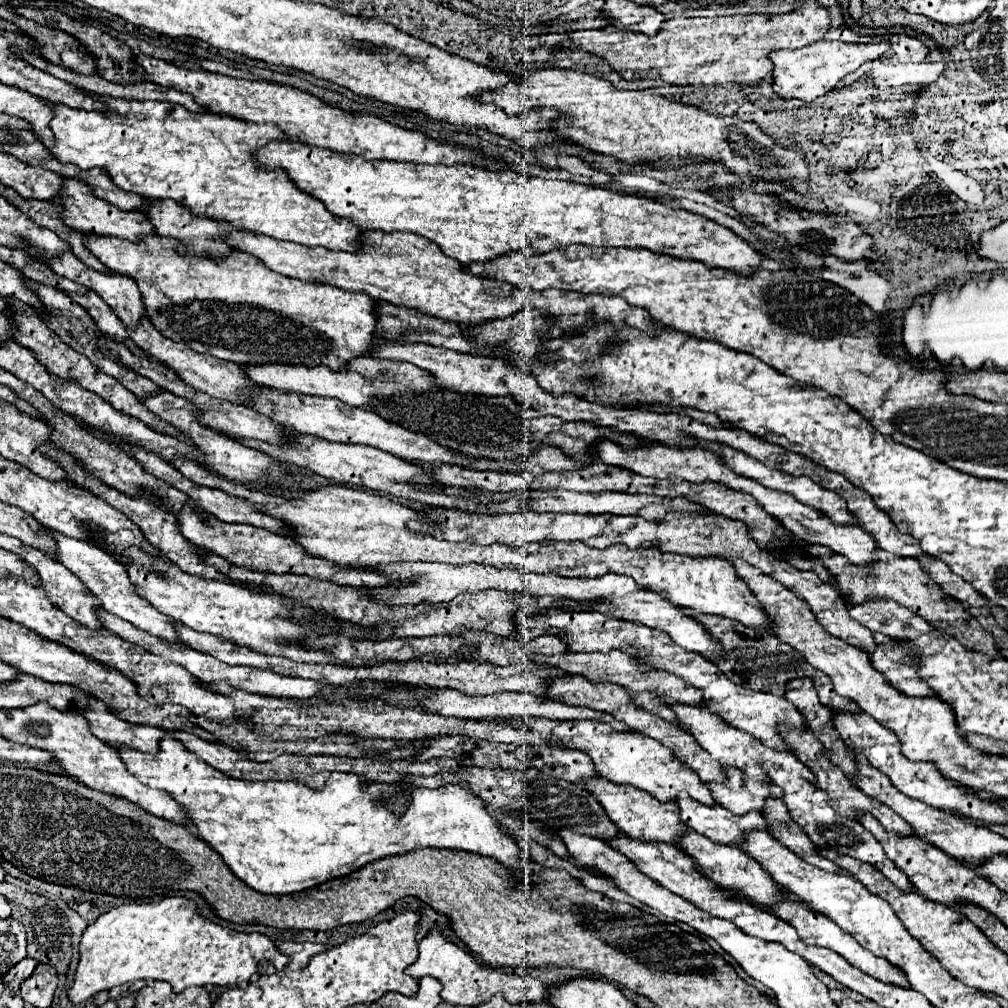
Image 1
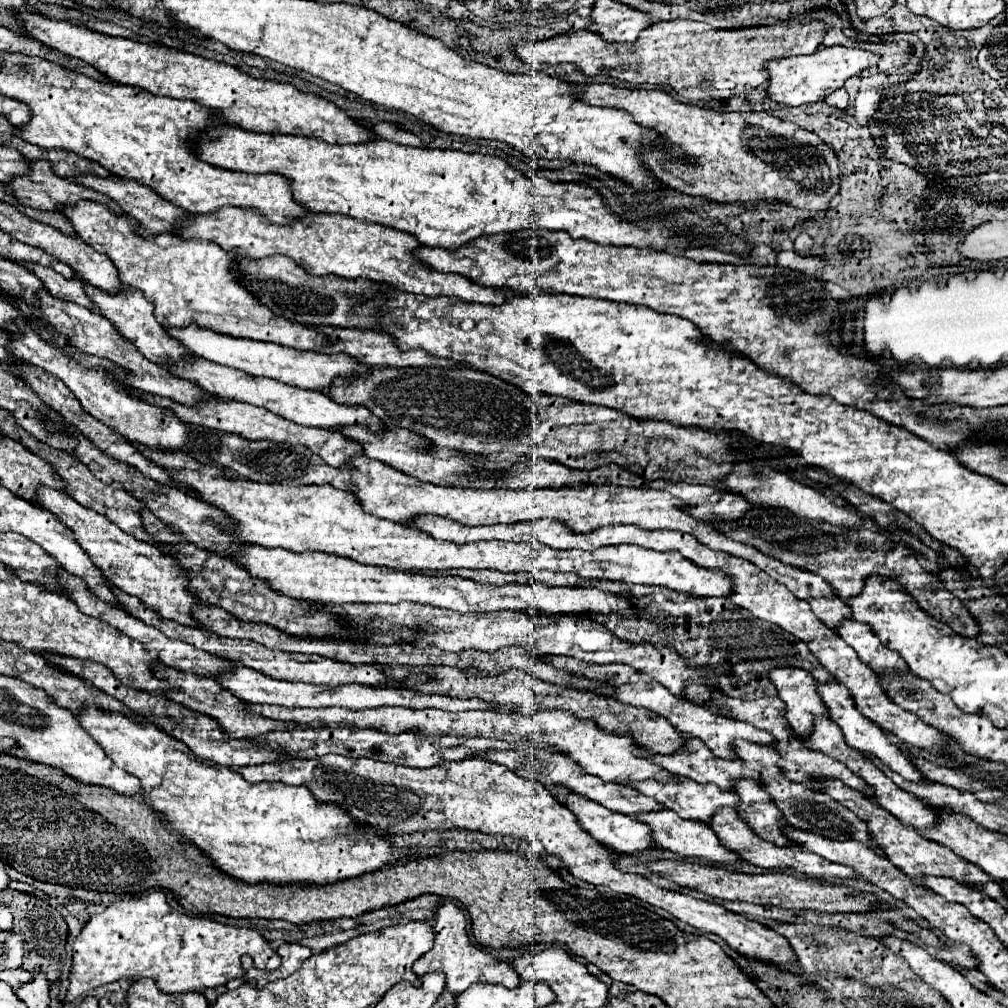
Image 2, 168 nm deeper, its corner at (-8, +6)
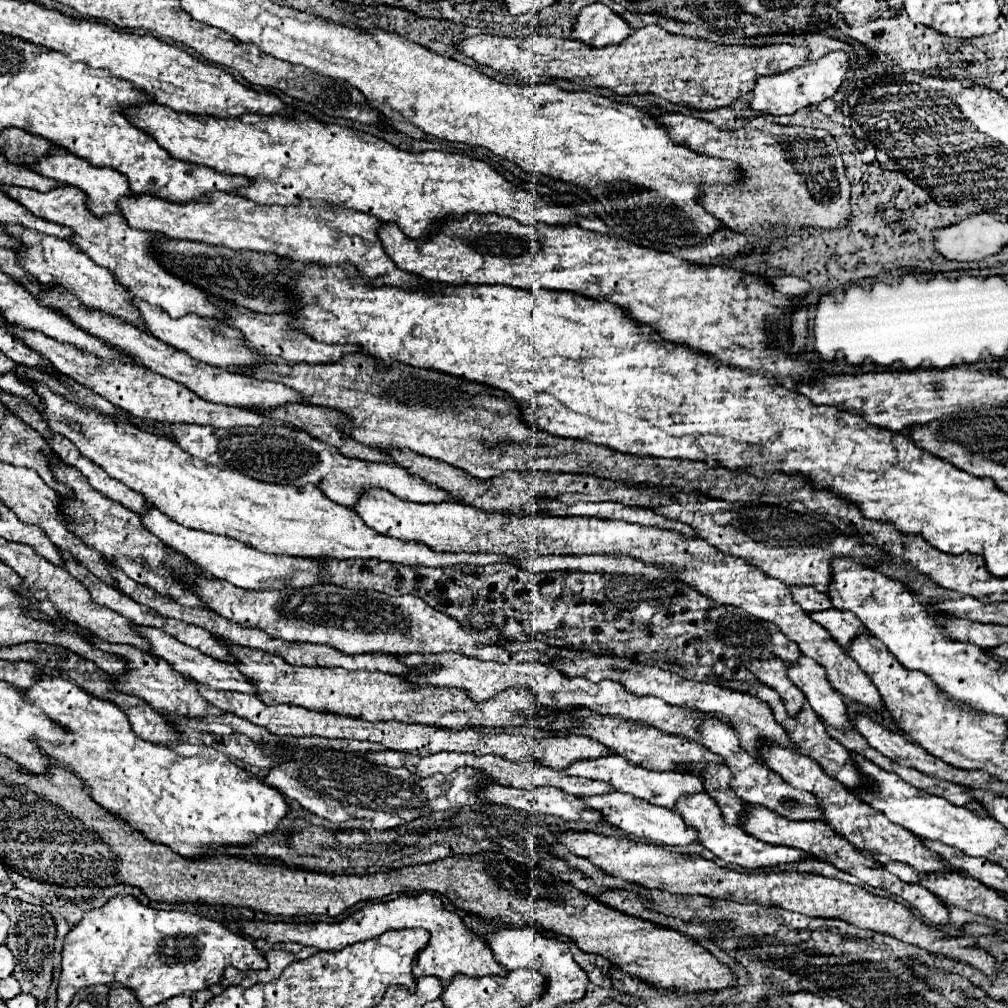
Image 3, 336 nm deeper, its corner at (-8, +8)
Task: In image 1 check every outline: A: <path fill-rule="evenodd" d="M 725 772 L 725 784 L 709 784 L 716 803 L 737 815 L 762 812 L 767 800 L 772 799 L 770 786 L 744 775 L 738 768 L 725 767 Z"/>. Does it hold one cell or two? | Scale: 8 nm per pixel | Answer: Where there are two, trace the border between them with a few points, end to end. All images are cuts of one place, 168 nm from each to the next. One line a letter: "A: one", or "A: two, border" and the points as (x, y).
A: one

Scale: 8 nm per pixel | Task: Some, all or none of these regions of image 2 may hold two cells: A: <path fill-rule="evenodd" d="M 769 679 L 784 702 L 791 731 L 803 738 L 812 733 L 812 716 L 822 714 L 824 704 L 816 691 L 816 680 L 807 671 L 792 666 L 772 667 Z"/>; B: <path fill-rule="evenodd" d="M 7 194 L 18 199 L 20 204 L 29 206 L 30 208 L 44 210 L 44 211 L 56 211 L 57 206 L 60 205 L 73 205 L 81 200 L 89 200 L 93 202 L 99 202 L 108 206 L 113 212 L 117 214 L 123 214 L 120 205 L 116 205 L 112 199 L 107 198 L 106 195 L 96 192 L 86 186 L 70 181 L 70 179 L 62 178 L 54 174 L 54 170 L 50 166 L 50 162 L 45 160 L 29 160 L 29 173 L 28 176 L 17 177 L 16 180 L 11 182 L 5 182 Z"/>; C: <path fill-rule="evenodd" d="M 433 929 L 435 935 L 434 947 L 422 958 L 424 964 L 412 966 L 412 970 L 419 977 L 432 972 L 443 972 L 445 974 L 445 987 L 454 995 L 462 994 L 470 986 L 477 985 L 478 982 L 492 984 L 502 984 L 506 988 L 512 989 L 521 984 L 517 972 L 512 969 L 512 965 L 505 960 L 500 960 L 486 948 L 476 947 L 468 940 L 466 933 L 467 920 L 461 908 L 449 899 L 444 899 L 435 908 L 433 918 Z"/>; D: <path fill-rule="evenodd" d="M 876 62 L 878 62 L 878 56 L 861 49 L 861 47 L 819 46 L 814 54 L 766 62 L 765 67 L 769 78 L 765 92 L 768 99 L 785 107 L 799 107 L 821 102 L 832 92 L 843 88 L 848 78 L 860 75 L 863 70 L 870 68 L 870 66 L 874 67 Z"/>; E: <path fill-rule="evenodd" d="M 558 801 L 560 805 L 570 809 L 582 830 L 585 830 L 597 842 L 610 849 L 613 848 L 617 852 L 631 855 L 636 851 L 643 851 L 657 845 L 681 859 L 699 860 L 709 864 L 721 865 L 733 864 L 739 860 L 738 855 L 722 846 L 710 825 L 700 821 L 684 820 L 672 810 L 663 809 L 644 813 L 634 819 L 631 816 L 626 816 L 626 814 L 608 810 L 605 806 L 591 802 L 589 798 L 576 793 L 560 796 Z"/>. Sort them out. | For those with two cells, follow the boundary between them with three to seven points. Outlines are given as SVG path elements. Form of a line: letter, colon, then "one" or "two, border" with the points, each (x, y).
A: one
B: one
C: one
D: one
E: two, border (636, 819), (643, 822), (649, 828), (651, 840), (655, 844)

